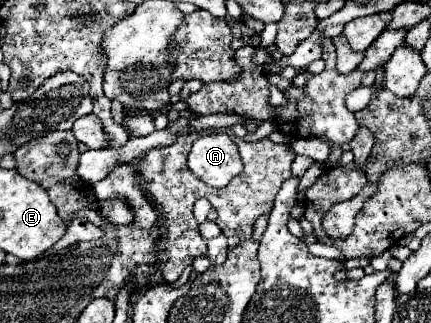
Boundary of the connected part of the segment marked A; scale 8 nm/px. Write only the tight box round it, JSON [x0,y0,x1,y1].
[188,135,242,187]

